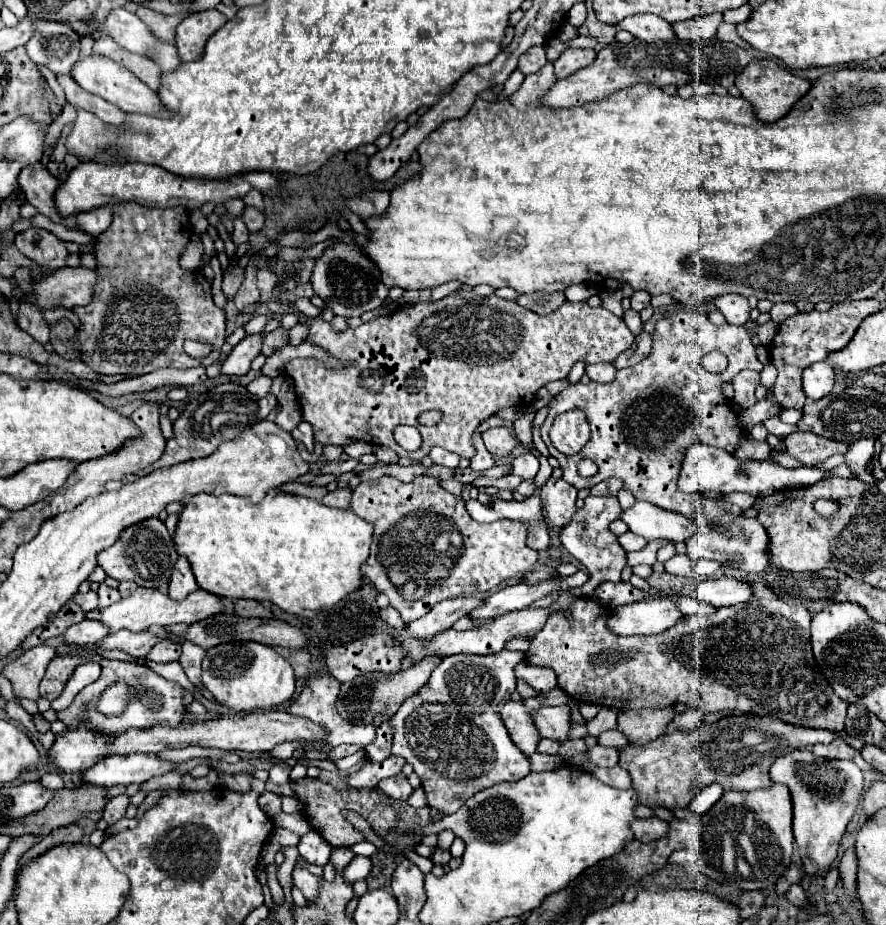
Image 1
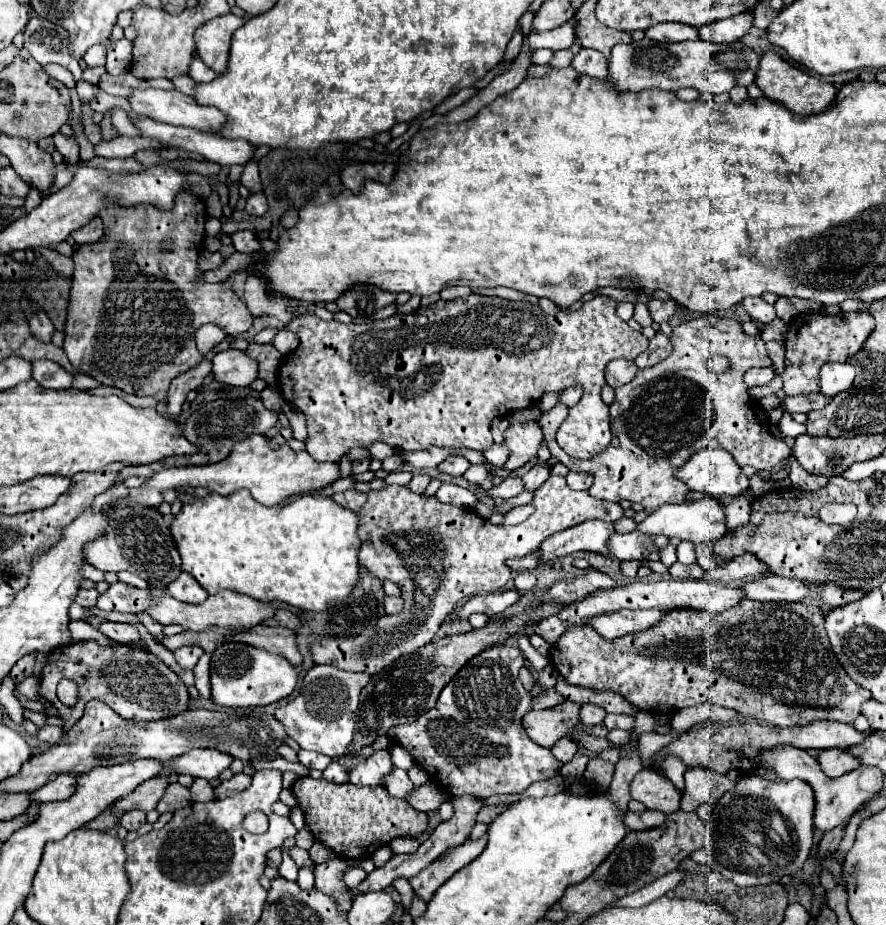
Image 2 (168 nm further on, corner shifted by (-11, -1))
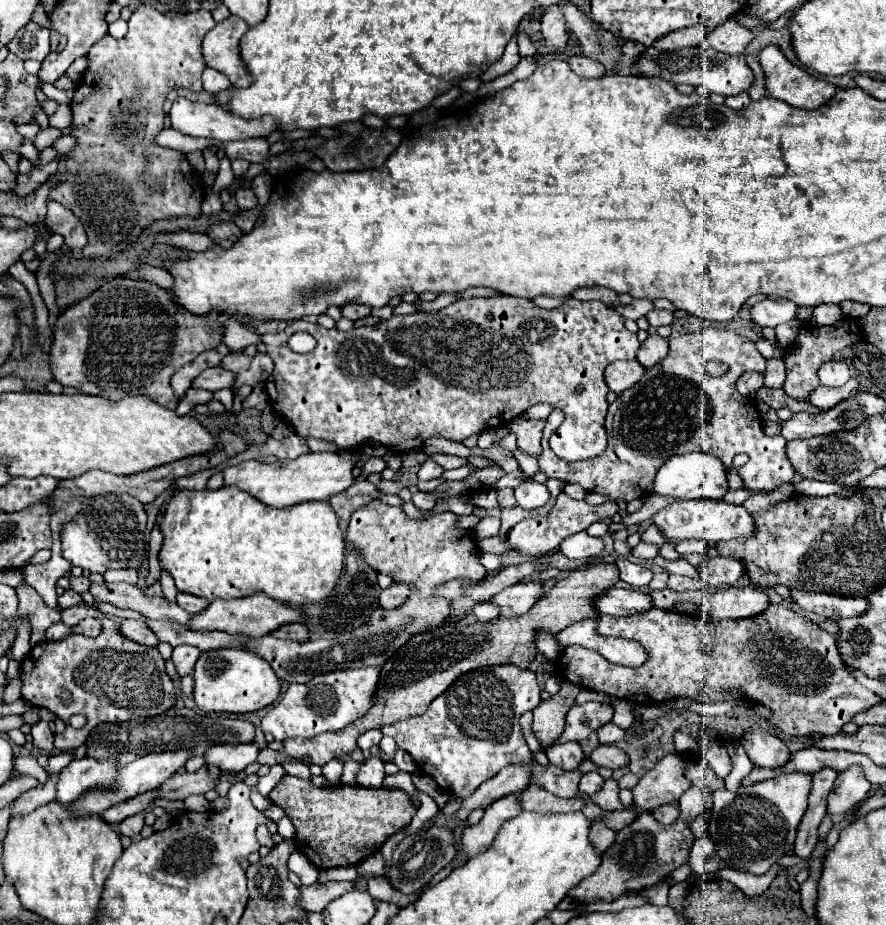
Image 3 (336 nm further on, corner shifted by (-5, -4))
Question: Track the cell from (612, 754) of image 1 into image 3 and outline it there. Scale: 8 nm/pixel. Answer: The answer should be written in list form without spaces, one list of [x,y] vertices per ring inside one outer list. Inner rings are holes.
[[[596,771],[586,773],[586,775],[582,775],[582,779],[580,779],[580,791],[586,793],[586,795],[594,795],[596,791],[602,789],[602,785],[604,785],[604,779],[602,779]]]

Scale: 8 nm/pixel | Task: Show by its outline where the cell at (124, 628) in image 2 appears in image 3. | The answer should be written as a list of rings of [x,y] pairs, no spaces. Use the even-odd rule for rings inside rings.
[[[122,621],[120,631],[122,631],[122,635],[126,639],[132,639],[132,641],[136,641],[140,645],[156,647],[160,643],[158,637],[152,633],[152,629],[146,623],[142,623],[142,621]]]

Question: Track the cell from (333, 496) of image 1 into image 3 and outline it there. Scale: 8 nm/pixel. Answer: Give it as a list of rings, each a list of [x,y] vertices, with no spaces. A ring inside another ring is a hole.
[[[338,493],[338,495],[332,495],[332,497],[328,499],[328,503],[330,503],[332,509],[334,509],[334,513],[336,513],[342,521],[348,521],[350,515],[352,515],[358,507],[368,505],[370,501],[372,501],[372,497],[368,497],[368,495],[354,495],[354,497],[350,497],[350,495],[346,495],[346,493]]]

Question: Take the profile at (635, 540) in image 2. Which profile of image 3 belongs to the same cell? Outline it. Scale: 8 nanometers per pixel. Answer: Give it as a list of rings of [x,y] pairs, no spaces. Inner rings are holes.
[[[580,531],[580,533],[574,533],[572,537],[566,537],[560,545],[560,551],[568,557],[568,559],[576,559],[576,561],[582,561],[582,559],[588,559],[588,557],[594,557],[594,555],[600,555],[602,551],[602,539],[598,537],[590,537],[586,531]]]

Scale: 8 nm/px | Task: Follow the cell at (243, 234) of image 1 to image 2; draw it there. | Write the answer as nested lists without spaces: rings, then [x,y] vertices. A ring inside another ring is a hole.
[[[248,230],[234,232],[232,242],[234,242],[234,248],[238,252],[256,252],[256,250],[260,250],[260,244],[258,244],[256,236],[252,232],[248,232]]]

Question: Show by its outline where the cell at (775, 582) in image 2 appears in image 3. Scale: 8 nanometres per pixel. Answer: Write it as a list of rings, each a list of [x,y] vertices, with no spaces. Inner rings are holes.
[[[792,589],[792,603],[808,613],[818,613],[834,621],[844,617],[858,617],[868,609],[866,599],[848,599],[826,593],[806,593],[800,589]]]

